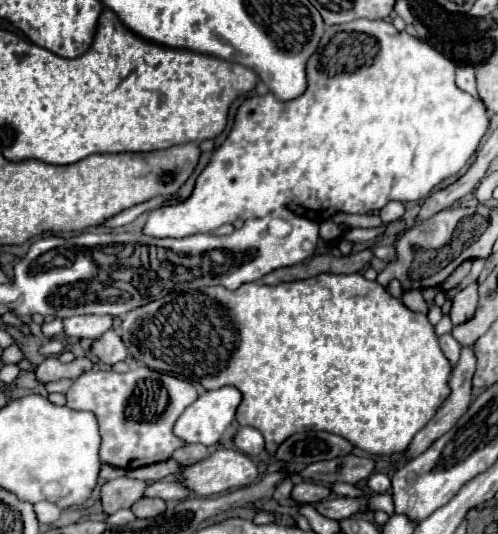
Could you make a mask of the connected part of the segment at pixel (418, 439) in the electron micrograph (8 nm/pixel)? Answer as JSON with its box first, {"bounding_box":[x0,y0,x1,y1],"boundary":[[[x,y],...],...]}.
{"bounding_box":[405,347,477,457],"boundary":[[[461,347],[461,357],[459,357],[457,365],[453,367],[451,381],[449,381],[449,385],[451,385],[449,399],[439,407],[435,417],[415,435],[415,439],[411,441],[411,447],[407,449],[405,455],[417,457],[461,419],[461,415],[467,411],[467,407],[471,403],[471,379],[475,373],[475,363],[477,363],[477,359],[475,359],[475,353],[471,351],[471,347]]]}

